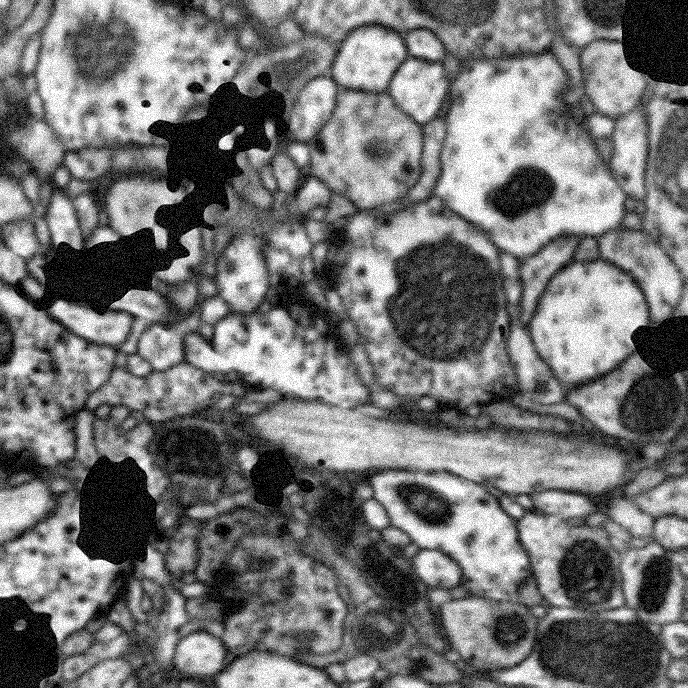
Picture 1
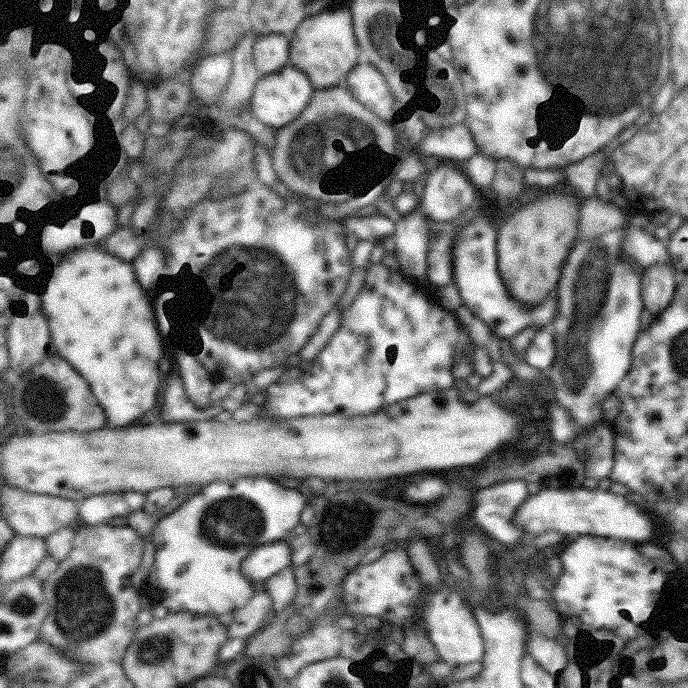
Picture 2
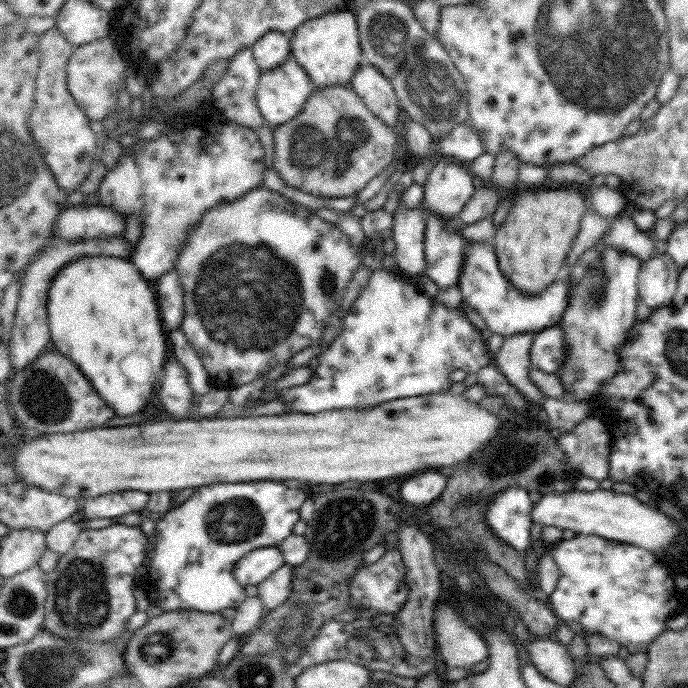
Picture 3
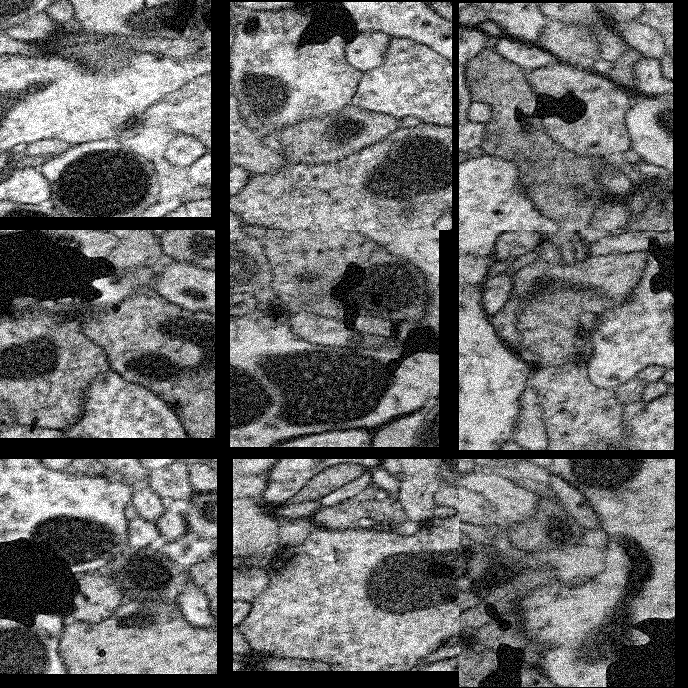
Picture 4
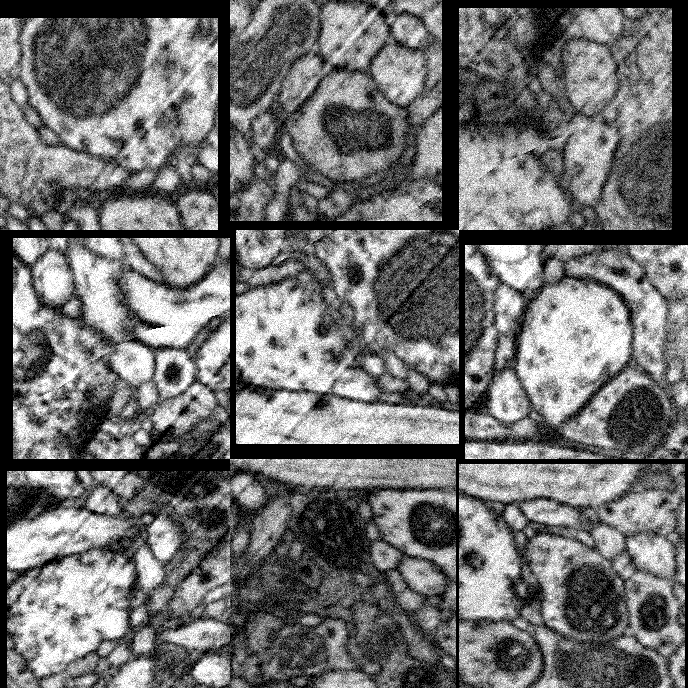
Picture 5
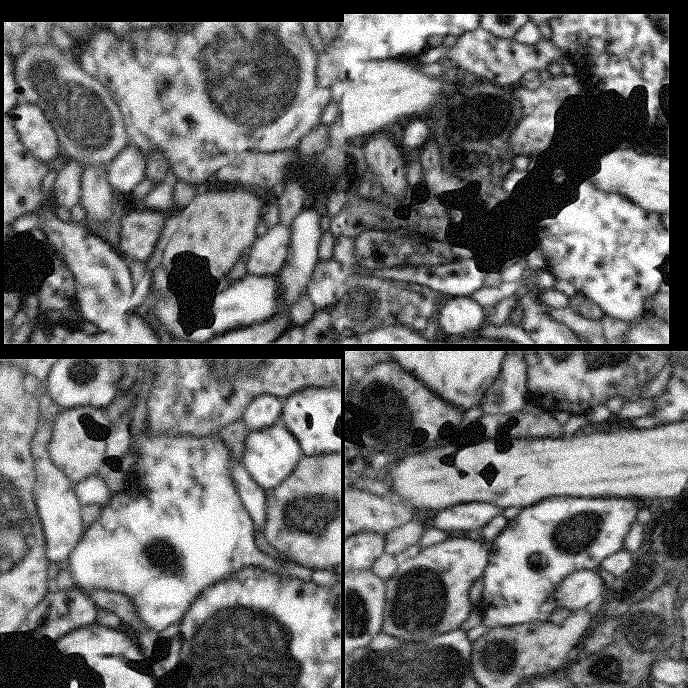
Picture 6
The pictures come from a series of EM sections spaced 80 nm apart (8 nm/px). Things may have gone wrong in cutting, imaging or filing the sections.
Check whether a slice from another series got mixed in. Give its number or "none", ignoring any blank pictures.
4

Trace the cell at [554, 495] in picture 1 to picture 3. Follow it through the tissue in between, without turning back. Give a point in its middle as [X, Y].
[111, 506]

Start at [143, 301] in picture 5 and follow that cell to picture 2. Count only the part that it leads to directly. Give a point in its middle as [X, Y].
[477, 271]

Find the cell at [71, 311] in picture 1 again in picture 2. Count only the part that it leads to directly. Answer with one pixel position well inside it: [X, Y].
[542, 352]

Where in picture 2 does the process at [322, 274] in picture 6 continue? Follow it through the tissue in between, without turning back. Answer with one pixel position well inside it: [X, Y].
[657, 285]

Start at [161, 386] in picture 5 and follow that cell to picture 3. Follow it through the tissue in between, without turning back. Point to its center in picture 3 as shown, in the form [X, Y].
[515, 359]

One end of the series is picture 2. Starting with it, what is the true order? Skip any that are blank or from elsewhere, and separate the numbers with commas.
2, 3, 5, 6, 1

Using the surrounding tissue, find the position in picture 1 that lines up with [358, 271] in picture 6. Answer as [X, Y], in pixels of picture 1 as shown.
[303, 606]

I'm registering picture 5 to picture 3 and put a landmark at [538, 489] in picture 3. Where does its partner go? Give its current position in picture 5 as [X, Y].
[144, 507]

